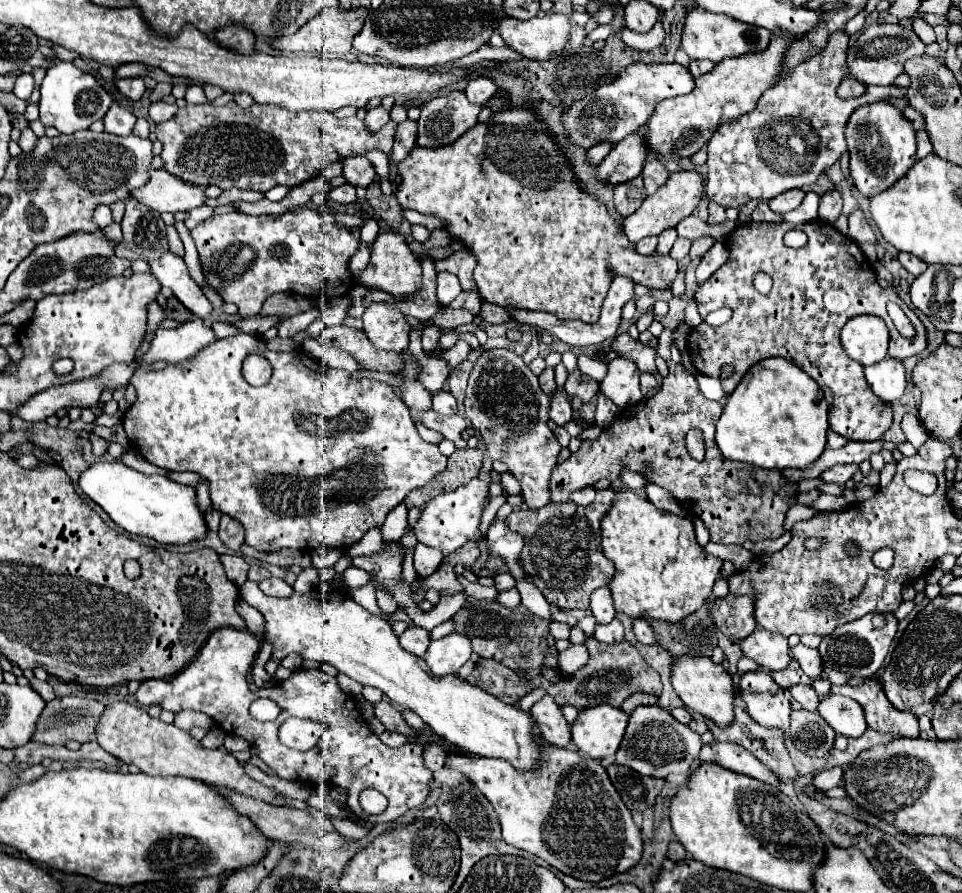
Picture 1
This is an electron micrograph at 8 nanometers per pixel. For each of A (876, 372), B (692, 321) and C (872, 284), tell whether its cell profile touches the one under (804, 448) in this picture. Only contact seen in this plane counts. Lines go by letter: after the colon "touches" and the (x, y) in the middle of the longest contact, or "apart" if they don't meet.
A: apart
B: apart
C: touches (801, 369)

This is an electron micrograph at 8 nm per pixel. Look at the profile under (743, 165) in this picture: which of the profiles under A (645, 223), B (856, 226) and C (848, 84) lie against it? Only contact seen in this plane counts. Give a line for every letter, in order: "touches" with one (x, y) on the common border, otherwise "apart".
A: touches (704, 184)
B: apart
C: touches (849, 98)

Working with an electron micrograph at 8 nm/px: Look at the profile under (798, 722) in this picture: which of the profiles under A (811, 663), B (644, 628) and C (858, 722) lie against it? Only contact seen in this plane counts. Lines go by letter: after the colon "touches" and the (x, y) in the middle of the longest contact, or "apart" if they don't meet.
A: apart
B: apart
C: touches (827, 722)

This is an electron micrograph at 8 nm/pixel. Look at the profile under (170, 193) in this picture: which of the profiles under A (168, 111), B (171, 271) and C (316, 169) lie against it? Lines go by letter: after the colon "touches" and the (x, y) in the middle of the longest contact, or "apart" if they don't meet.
A: apart
B: apart
C: touches (182, 180)

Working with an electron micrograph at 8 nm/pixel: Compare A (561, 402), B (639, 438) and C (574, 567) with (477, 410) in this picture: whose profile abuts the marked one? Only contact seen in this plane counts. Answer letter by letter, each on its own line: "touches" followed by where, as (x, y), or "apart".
A: touches (548, 407)
B: touches (549, 483)
C: touches (538, 507)

